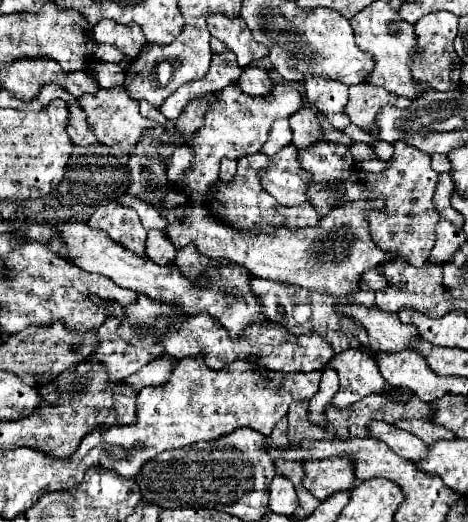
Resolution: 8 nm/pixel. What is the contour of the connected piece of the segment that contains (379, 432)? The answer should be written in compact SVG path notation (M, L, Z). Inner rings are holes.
M371 422L371 434L377 440L383 440L401 458L407 458L407 460L413 460L413 462L421 462L427 456L429 446L421 438L417 438L411 432L399 430L393 424Z

